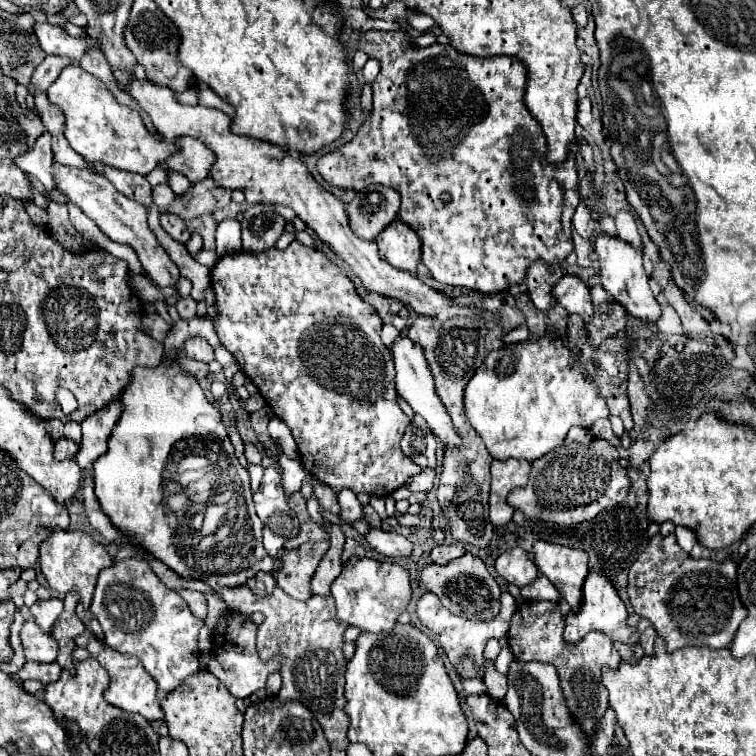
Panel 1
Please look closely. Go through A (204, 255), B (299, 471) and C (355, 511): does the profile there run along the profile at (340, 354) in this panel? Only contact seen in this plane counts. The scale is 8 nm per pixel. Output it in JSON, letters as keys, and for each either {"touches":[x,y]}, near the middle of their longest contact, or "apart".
{"A":{"touches":[215,262]},"B":{"touches":[304,467]},"C":{"touches":[348,489]}}

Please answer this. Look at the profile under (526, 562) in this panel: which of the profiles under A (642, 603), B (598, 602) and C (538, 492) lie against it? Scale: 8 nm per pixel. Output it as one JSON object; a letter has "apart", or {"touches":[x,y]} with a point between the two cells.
{"A":"apart","B":"apart","C":"apart"}

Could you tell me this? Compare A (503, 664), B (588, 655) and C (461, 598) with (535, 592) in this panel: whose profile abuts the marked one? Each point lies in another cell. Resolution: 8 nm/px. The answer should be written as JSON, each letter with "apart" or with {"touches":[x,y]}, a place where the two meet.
{"A":"apart","B":{"touches":[541,600]},"C":"apart"}

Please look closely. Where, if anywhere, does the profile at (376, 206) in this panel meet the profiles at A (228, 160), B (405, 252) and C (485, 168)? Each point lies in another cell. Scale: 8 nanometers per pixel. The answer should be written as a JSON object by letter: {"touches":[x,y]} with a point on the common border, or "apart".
{"A":{"touches":[352,229]},"B":{"touches":[384,227]},"C":{"touches":[386,186]}}

